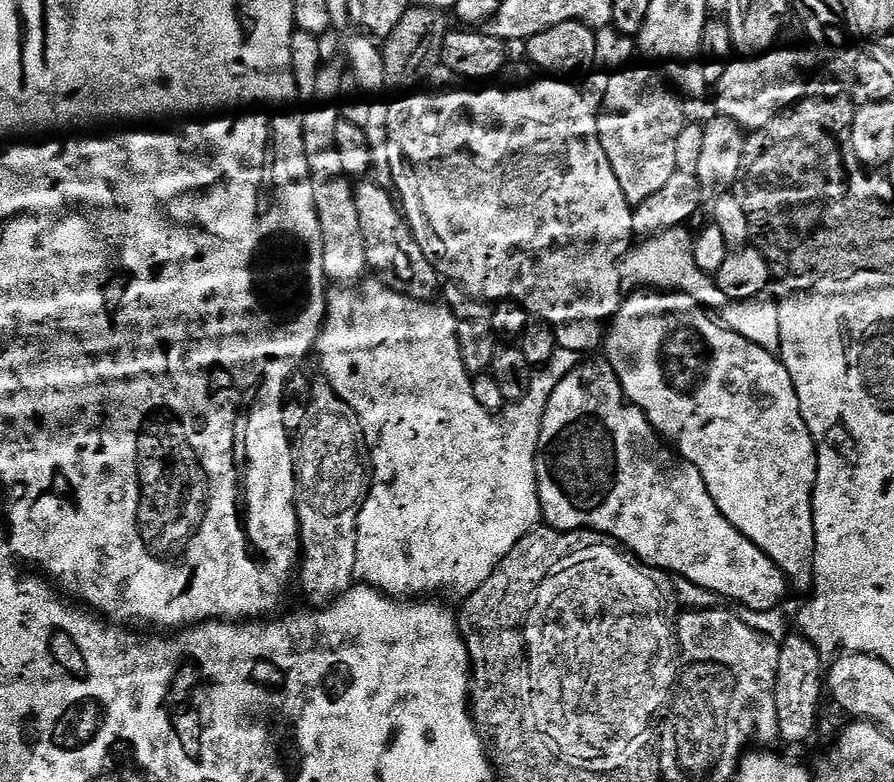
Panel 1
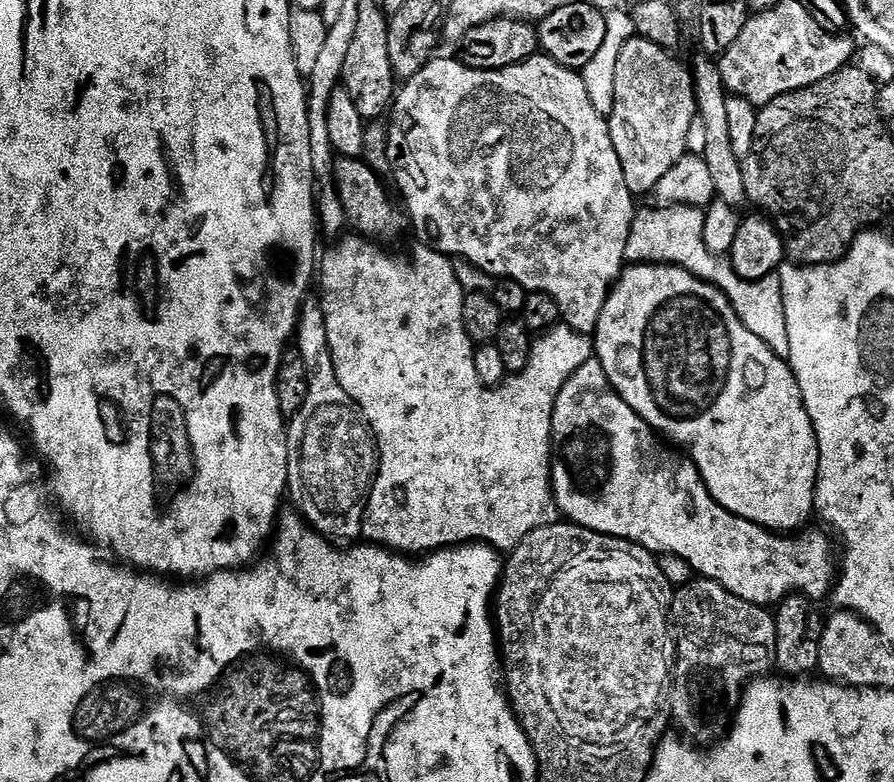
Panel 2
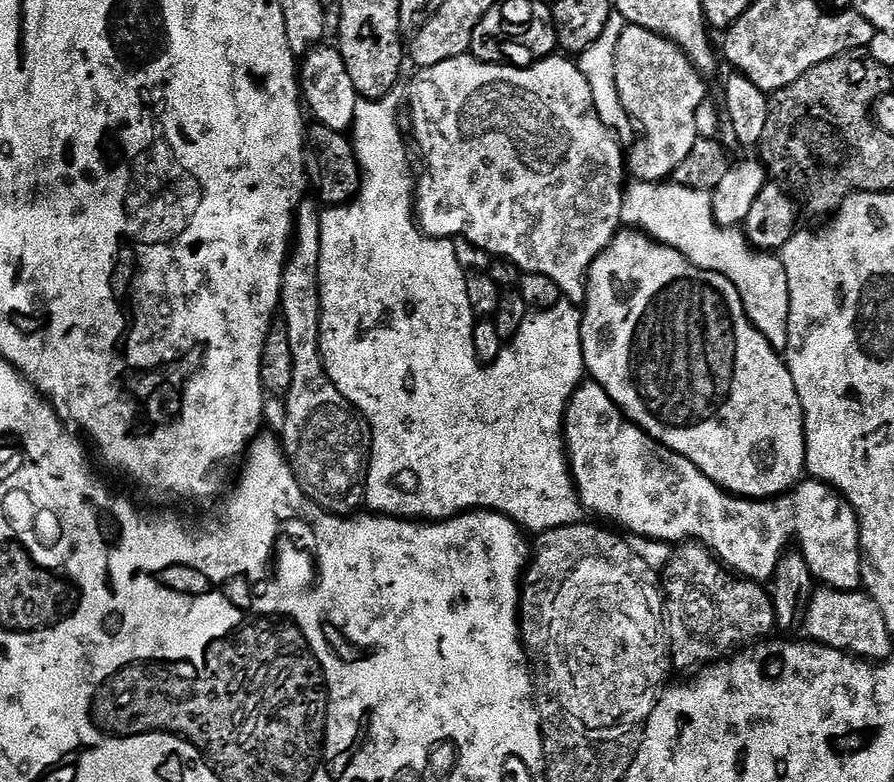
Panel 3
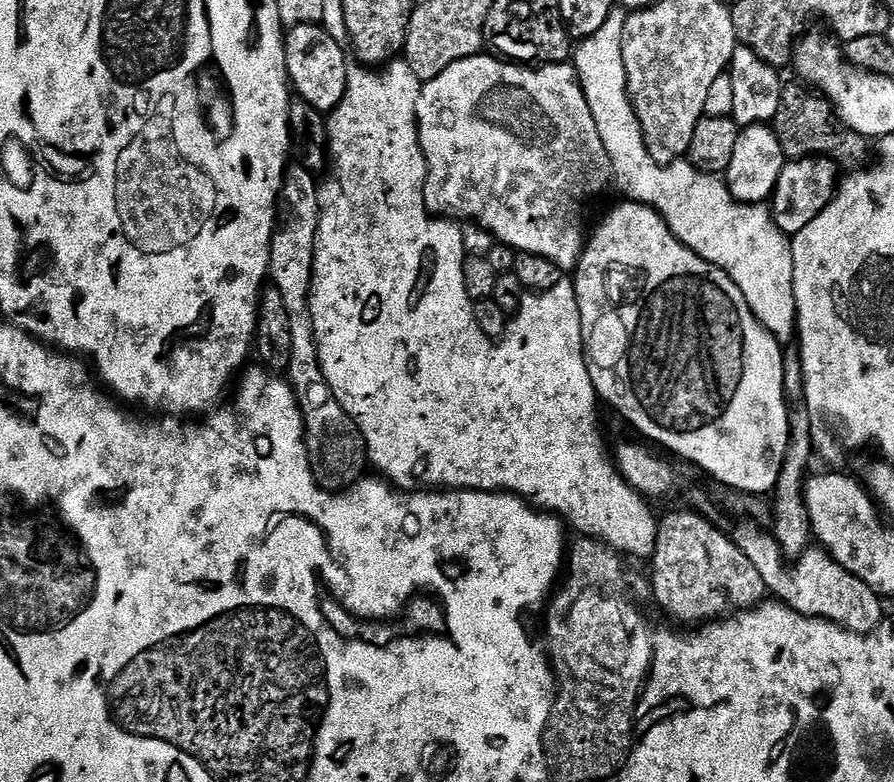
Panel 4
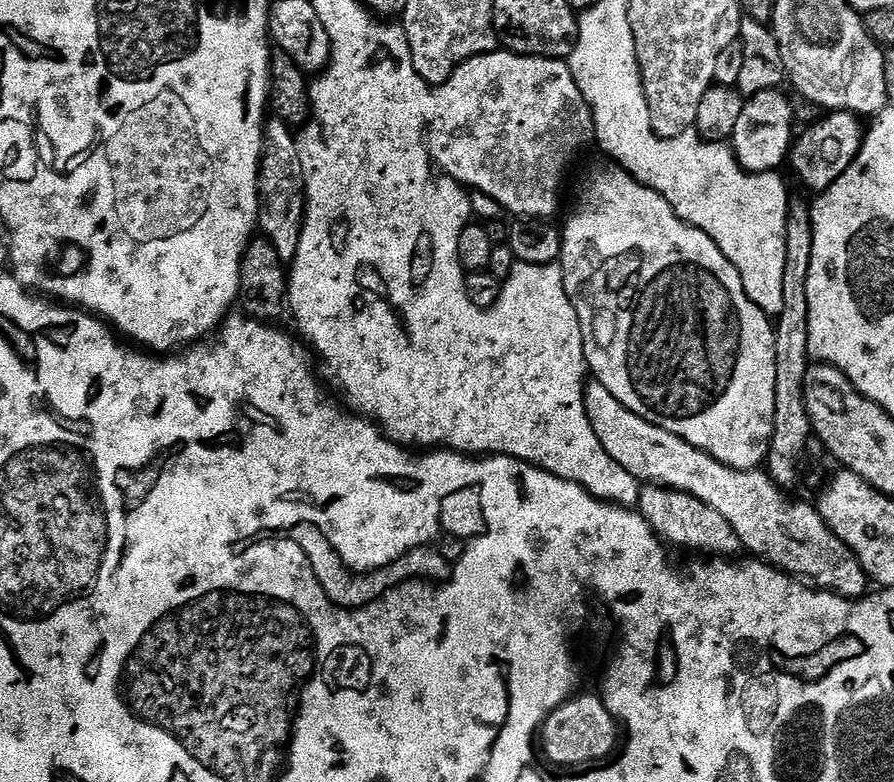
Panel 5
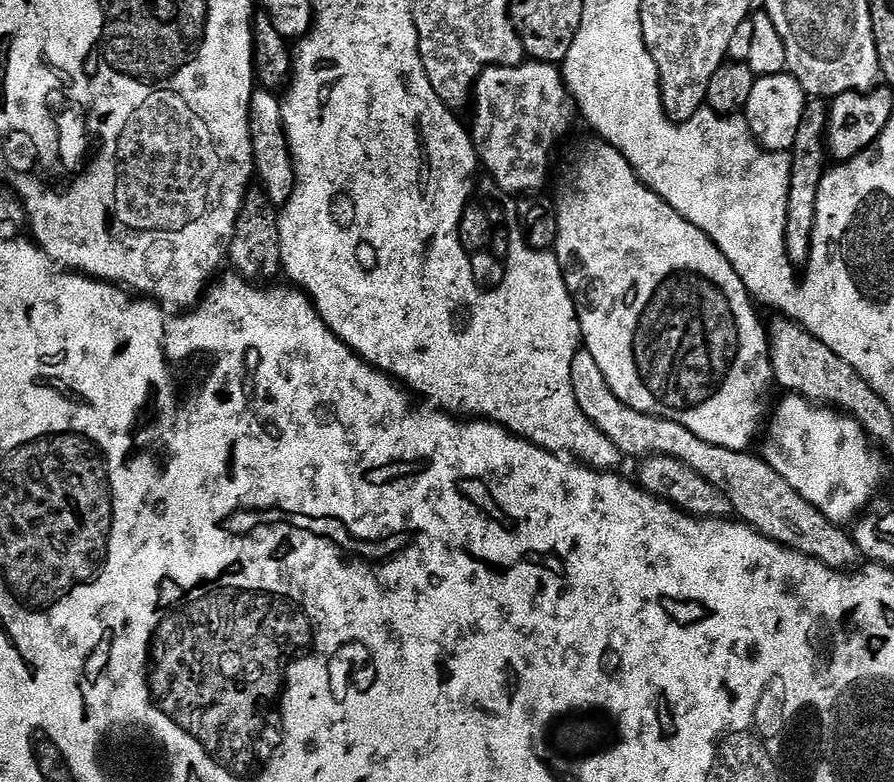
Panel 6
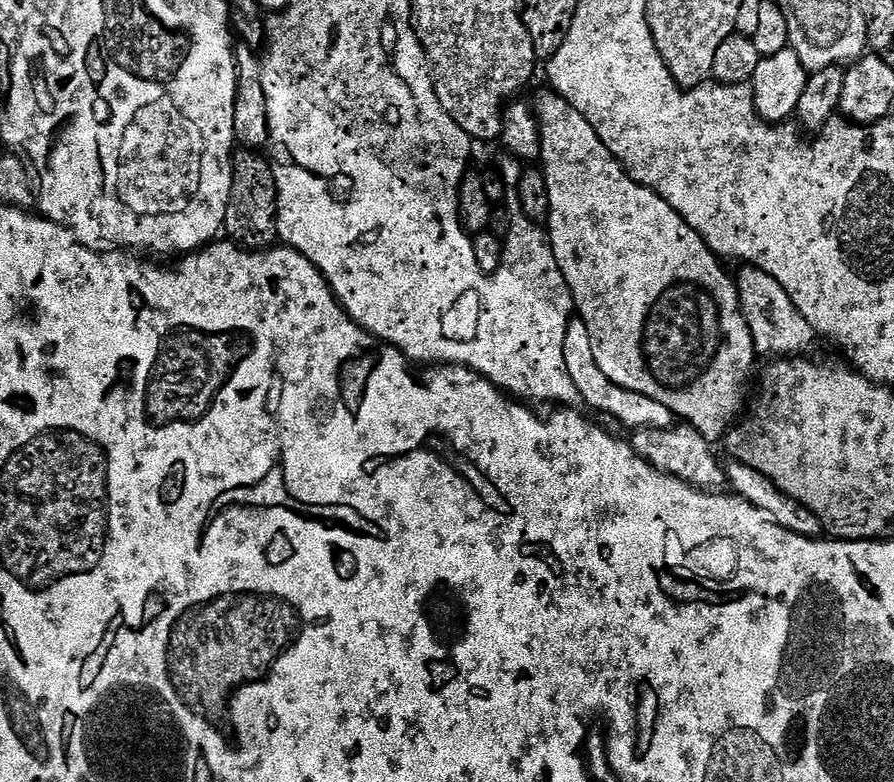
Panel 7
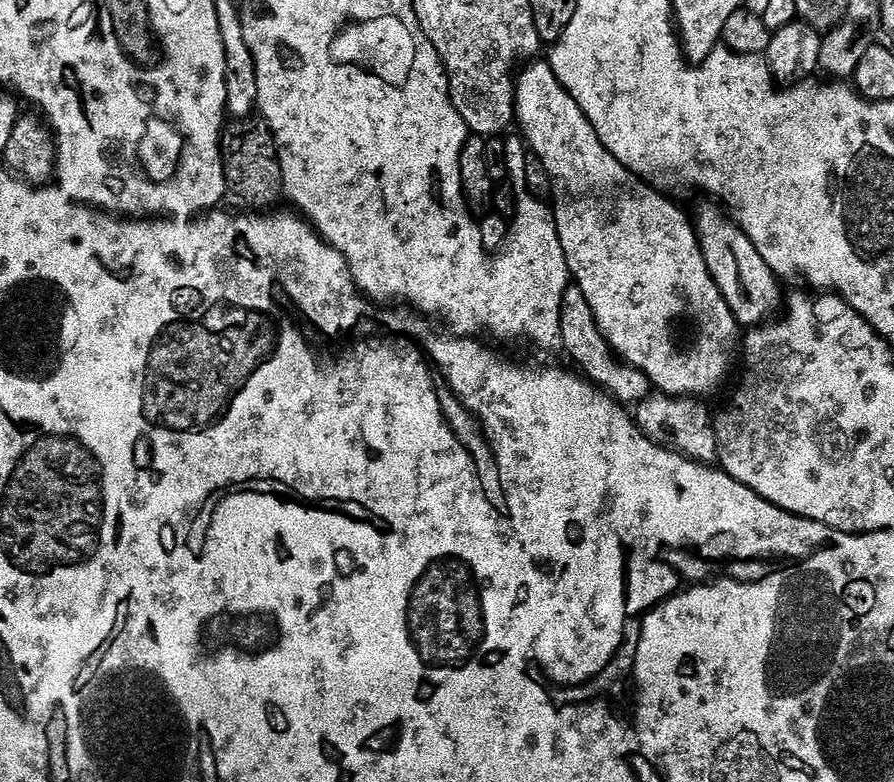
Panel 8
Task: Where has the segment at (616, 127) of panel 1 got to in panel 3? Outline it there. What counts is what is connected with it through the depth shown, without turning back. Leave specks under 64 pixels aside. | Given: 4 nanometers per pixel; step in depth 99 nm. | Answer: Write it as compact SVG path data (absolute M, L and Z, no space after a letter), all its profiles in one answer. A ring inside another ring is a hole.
M642 26L624 27L616 47L616 89L618 98L632 121L635 131L644 139L648 153L644 160L629 159L627 171L635 179L664 182L686 162L686 154L697 140L694 114L706 103L705 77L688 61L685 52L675 46L656 48L658 37Z

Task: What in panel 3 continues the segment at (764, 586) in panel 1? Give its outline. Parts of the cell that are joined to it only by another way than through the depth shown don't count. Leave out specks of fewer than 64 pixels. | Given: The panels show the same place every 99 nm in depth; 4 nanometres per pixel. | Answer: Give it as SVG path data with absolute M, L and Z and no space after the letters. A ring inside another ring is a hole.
M585 382L576 389L576 393L572 395L572 400L568 404L568 408L564 411L564 446L568 454L568 466L572 469L572 481L576 484L576 494L580 498L581 505L585 509L588 508L596 516L601 516L604 520L613 520L616 524L621 524L624 528L629 528L629 533L635 536L645 536L647 540L663 540L665 542L692 542L704 545L729 572L737 577L754 580L757 582L771 581L774 570L778 566L780 557L784 555L788 544L795 538L798 543L798 550L804 555L806 566L810 568L810 574L813 581L819 582L821 585L836 588L839 592L855 592L863 583L864 559L860 550L860 520L848 501L836 491L826 484L821 484L819 480L811 478L805 479L796 485L791 492L784 493L783 496L769 498L766 500L749 500L743 496L734 496L731 492L726 492L719 488L713 480L706 474L702 474L702 470L698 466L694 466L694 462L690 462L682 454L671 452L664 444L659 444L653 436L643 432L635 422L629 420L623 412L620 411L618 405L606 394L606 390L602 390L602 386L595 382Z

